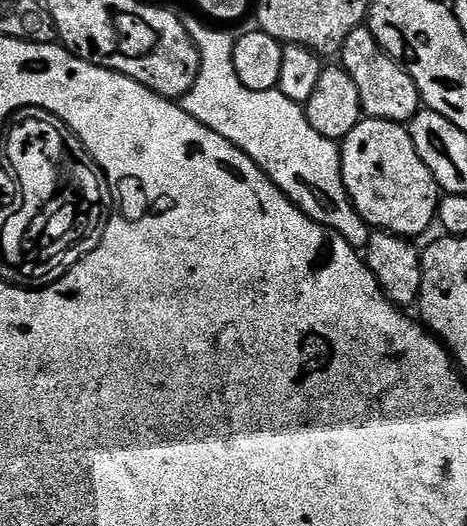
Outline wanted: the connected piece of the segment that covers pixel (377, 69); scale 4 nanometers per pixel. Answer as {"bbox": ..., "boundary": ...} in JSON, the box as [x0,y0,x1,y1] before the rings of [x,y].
{"bbox":[338,26,422,124],"boundary":[[[366,26],[354,29],[338,53],[339,63],[354,78],[358,86],[360,110],[373,120],[392,120],[395,124],[411,121],[421,111],[422,101],[416,83],[397,60],[390,58]]]}

